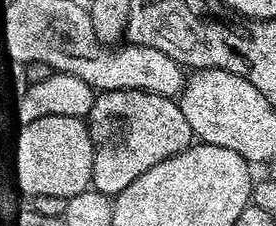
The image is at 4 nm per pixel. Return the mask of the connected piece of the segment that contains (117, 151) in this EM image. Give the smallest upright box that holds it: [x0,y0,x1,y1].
[85,90,193,194]

